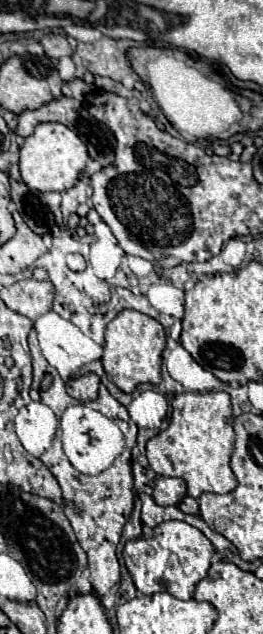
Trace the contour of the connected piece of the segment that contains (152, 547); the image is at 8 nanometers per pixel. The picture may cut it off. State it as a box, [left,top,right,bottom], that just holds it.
[123,520,213,600]

